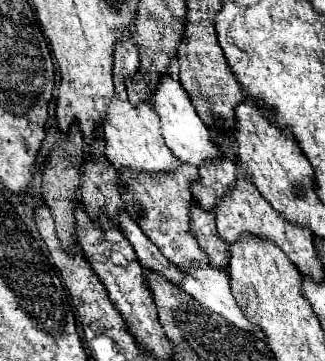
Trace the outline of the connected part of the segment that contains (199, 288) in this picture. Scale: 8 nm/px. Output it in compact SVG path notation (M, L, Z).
M212 266L192 270L192 274L184 278L182 288L188 294L192 294L196 300L200 300L200 304L206 306L208 310L222 314L234 326L256 335L254 331L256 324L244 318L244 314L234 302L234 296L230 294L230 276L226 270L216 270Z

